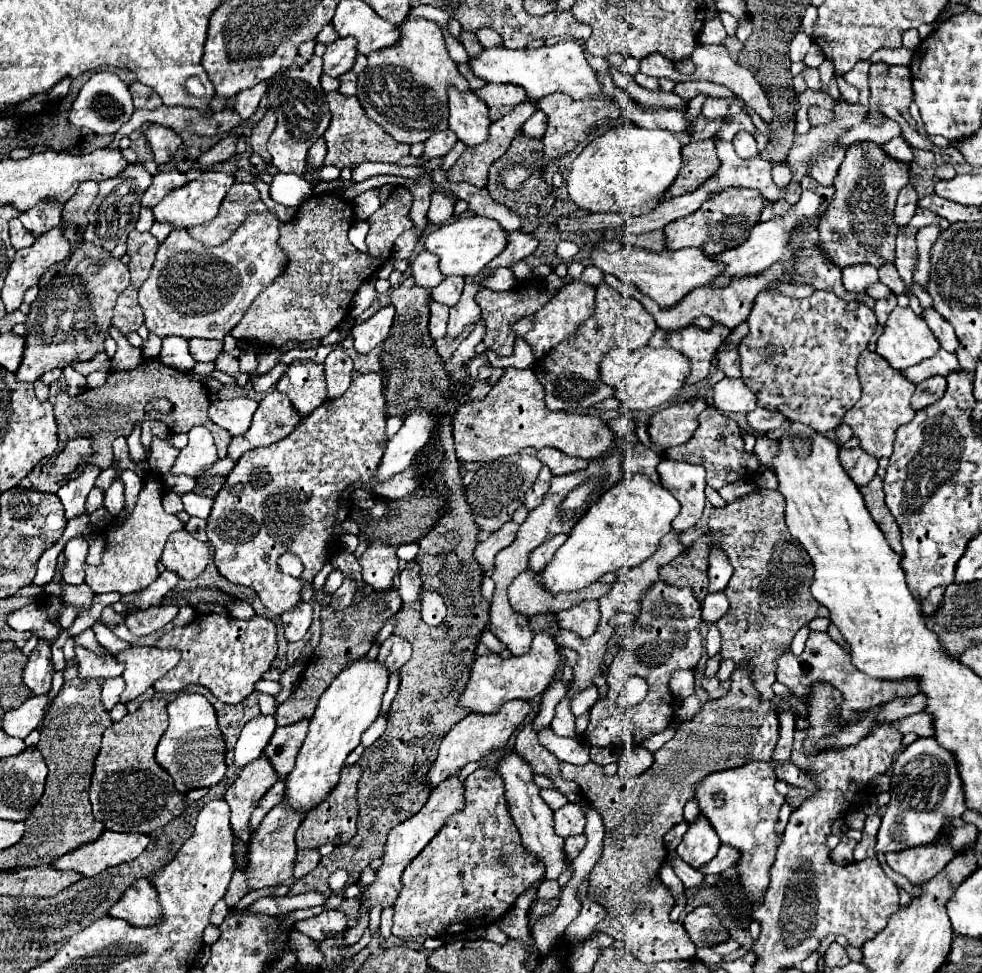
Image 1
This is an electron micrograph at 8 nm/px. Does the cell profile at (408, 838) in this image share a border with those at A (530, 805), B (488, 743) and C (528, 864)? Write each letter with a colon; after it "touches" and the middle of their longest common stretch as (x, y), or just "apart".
A: apart
B: touches (444, 782)
C: touches (429, 842)

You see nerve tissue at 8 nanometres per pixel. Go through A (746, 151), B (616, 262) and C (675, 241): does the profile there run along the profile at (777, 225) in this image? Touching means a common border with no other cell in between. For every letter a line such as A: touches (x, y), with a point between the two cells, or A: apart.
A: apart
B: touches (720, 272)
C: touches (740, 244)

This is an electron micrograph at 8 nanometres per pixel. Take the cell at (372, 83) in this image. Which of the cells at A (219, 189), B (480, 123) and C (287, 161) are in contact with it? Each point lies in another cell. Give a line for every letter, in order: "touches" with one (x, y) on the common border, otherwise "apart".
A: apart
B: touches (448, 102)
C: apart

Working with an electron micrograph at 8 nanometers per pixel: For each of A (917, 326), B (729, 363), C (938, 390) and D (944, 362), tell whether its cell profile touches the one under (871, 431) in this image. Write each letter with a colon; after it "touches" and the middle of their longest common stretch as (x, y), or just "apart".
A: touches (887, 361)
B: apart
C: touches (911, 397)
D: touches (907, 378)

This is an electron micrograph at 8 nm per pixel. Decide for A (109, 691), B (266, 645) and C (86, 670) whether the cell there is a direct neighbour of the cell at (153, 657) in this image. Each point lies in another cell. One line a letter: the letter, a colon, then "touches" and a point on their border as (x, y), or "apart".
A: touches (123, 689)
B: touches (174, 666)
C: touches (120, 663)

